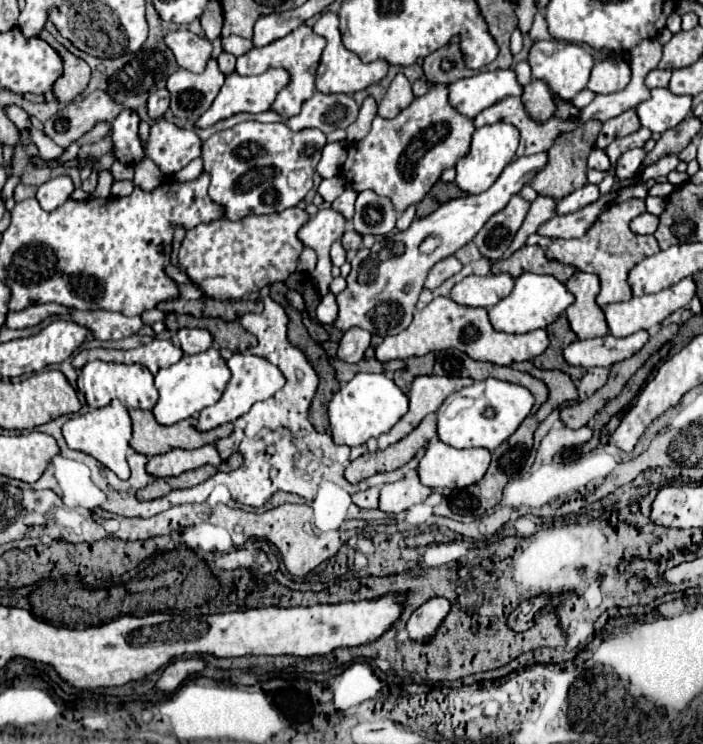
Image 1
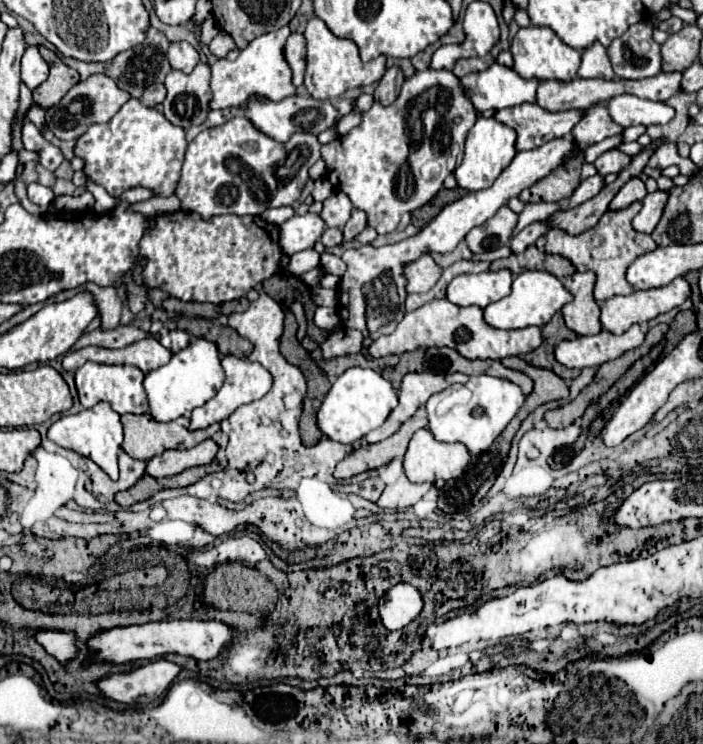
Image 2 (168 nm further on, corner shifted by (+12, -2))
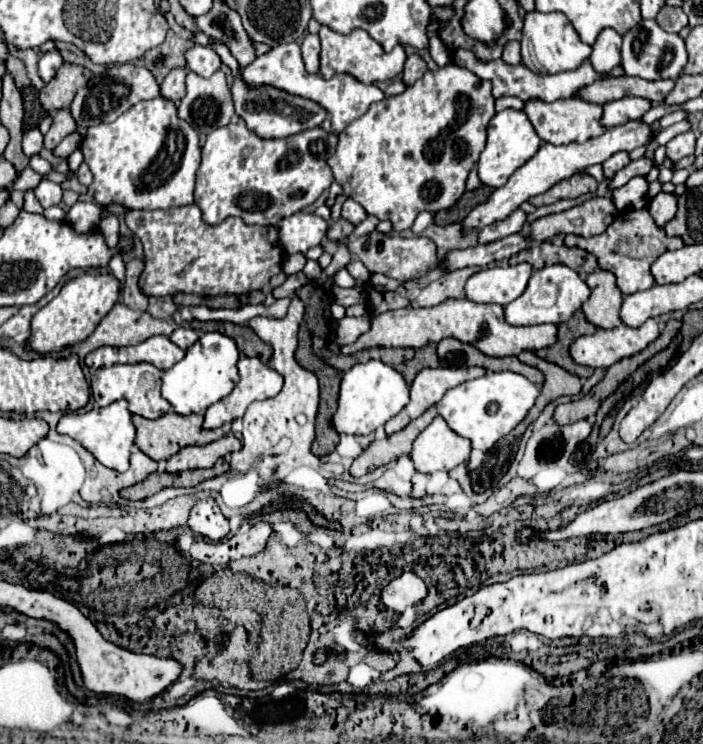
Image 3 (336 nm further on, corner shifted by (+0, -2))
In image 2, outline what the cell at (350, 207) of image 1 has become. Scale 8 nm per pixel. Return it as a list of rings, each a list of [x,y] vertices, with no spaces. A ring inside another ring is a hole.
[[[337,191],[329,199],[323,201],[321,219],[325,221],[327,227],[339,227],[339,229],[343,229],[345,223],[347,223],[347,219],[351,217],[351,211],[353,211],[353,205],[347,199],[347,195],[343,195],[341,191]]]

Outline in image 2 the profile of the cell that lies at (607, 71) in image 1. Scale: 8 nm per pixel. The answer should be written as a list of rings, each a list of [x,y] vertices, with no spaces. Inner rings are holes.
[[[593,43],[583,51],[579,77],[583,79],[615,79],[615,73],[611,69],[611,61],[607,59],[607,49],[601,43]]]

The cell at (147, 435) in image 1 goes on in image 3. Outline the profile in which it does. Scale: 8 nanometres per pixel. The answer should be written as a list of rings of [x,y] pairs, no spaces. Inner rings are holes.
[[[169,411],[153,421],[133,415],[133,425],[137,429],[135,445],[153,461],[169,459],[179,449],[201,443],[201,423],[203,415],[198,413],[183,417]]]

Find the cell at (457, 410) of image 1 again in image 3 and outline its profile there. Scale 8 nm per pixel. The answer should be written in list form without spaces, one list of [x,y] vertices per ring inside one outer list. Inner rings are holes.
[[[487,371],[479,379],[465,381],[449,389],[437,403],[437,411],[457,435],[471,441],[473,449],[489,451],[501,437],[505,437],[525,419],[537,397],[539,389],[527,377],[511,371]]]

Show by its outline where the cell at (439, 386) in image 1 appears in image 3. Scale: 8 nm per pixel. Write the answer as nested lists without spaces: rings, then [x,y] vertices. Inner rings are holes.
[[[437,367],[437,369],[419,371],[411,385],[411,401],[399,415],[395,415],[395,419],[389,419],[385,423],[385,433],[393,435],[405,429],[413,419],[423,415],[431,405],[439,403],[449,389],[483,375],[485,375],[483,367],[461,367],[461,369]]]

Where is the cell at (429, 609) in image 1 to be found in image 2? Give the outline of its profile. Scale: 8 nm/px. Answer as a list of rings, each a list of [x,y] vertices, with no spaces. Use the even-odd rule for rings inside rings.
[[[397,583],[389,587],[379,599],[379,615],[389,631],[397,631],[409,625],[423,609],[419,591],[409,583]]]

